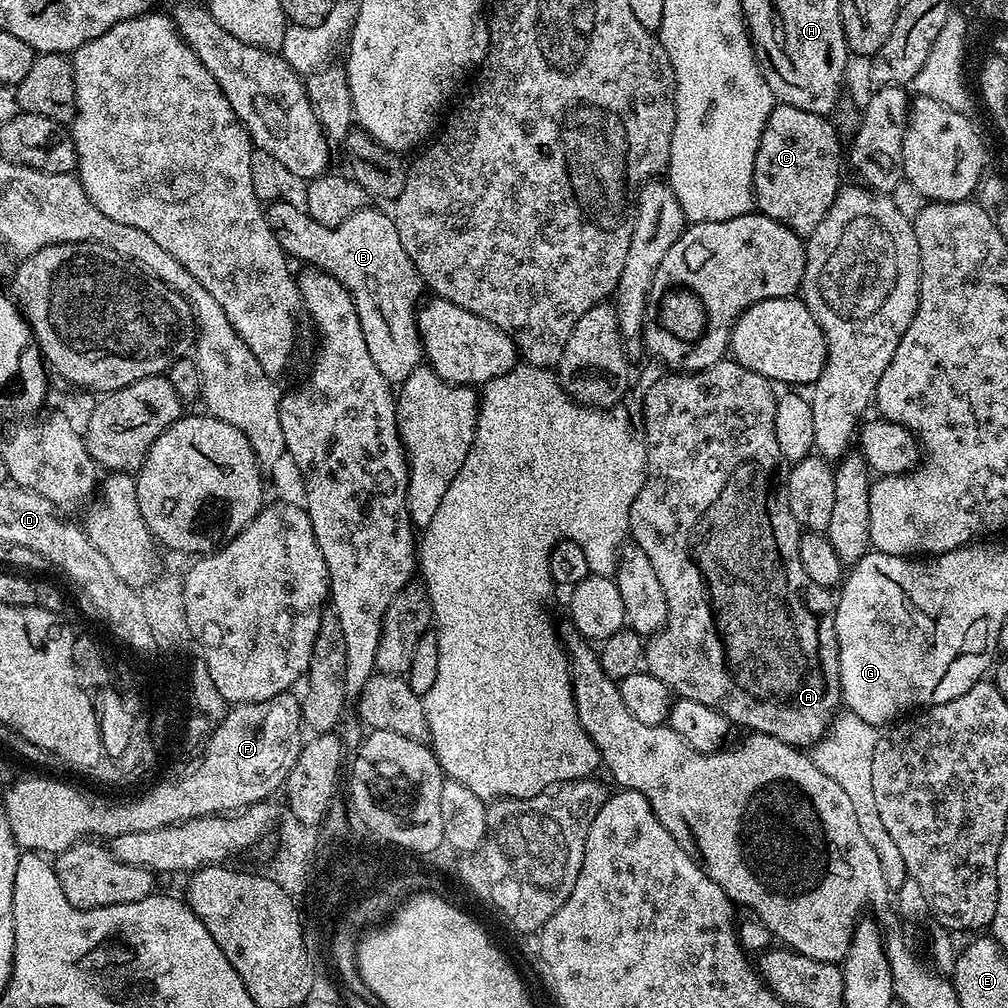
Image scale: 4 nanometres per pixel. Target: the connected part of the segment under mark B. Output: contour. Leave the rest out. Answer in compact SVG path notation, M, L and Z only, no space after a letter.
M275 200L267 205L266 215L268 218L268 225L270 225L272 227L272 231L275 232L276 238L282 246L285 256L291 258L293 261L304 260L300 262L314 268L320 268L324 272L328 272L334 278L338 278L338 282L342 282L342 286L350 294L350 298L354 302L354 310L358 314L358 322L362 326L362 338L366 338L366 350L370 350L370 358L374 358L374 366L378 366L378 370L382 370L382 378L386 378L389 384L393 386L403 384L404 379L418 367L422 360L420 335L416 329L416 313L418 311L418 305L422 300L420 291L425 291L426 285L424 281L421 280L418 270L410 258L410 254L406 254L406 246L402 246L402 238L398 238L398 230L396 229L395 219L393 219L389 213L387 216L386 213L379 212L376 208L365 206L363 208L359 208L354 214L350 214L350 218L346 218L342 222L338 222L338 226L331 228L330 226L322 226L318 222L314 222L314 218L310 218L305 209L292 206L288 204L288 202L280 200Z

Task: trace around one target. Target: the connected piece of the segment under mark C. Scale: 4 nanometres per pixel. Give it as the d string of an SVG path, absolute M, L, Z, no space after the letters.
M777 103L762 130L758 154L754 154L752 198L755 207L763 216L774 218L774 222L782 222L782 226L794 230L801 238L806 238L812 233L813 228L818 226L818 222L826 218L826 210L830 210L834 198L842 187L840 181L842 148L840 152L840 136L832 122L831 119L818 114L798 110L789 104Z

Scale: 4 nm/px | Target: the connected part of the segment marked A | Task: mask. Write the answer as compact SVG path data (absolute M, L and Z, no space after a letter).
M722 358L714 366L710 366L701 372L676 372L675 374L664 375L668 376L658 377L644 392L644 432L642 428L642 436L646 441L648 450L648 469L646 470L646 478L642 482L642 490L638 490L638 498L634 498L634 506L630 506L630 518L628 519L628 530L631 539L642 550L646 550L646 558L650 558L650 563L654 566L655 572L658 573L658 582L662 582L662 591L666 593L666 606L668 607L668 620L664 623L664 627L645 643L644 664L646 665L646 671L659 680L671 682L673 685L675 685L674 683L680 684L679 695L683 699L702 702L706 706L716 708L733 725L741 724L742 727L748 728L744 730L749 733L761 732L767 736L778 738L787 744L792 744L795 748L801 750L811 749L824 737L829 724L832 722L832 717L836 715L842 704L840 694L840 651L838 650L838 638L836 637L836 600L829 589L818 586L818 582L813 582L810 579L806 574L804 563L800 557L802 529L794 518L794 514L790 514L786 476L783 471L780 473L782 457L778 450L778 437L774 435L774 410L776 409L777 393L775 391L772 392L772 388L774 389L773 381L767 380L762 374L754 374L754 370L746 370L746 366L742 366L737 360L731 358Z

